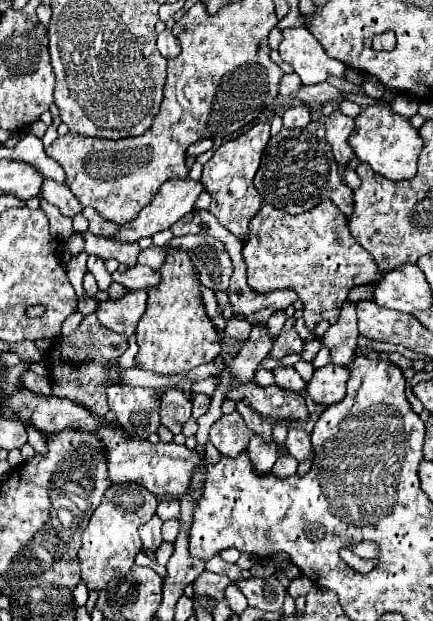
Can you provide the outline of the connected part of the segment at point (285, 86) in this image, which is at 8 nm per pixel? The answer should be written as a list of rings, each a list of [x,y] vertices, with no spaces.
[[[293,72],[293,74],[285,74],[283,80],[281,80],[279,94],[281,94],[281,96],[297,96],[301,88],[303,88],[301,78],[299,78],[295,72]]]

